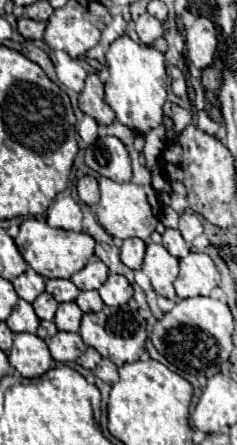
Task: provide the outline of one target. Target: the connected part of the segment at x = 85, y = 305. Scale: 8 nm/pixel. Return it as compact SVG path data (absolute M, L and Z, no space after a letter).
M81 291L79 293L79 299L75 301L83 313L89 313L89 311L101 311L103 309L103 301L99 297L97 291Z

